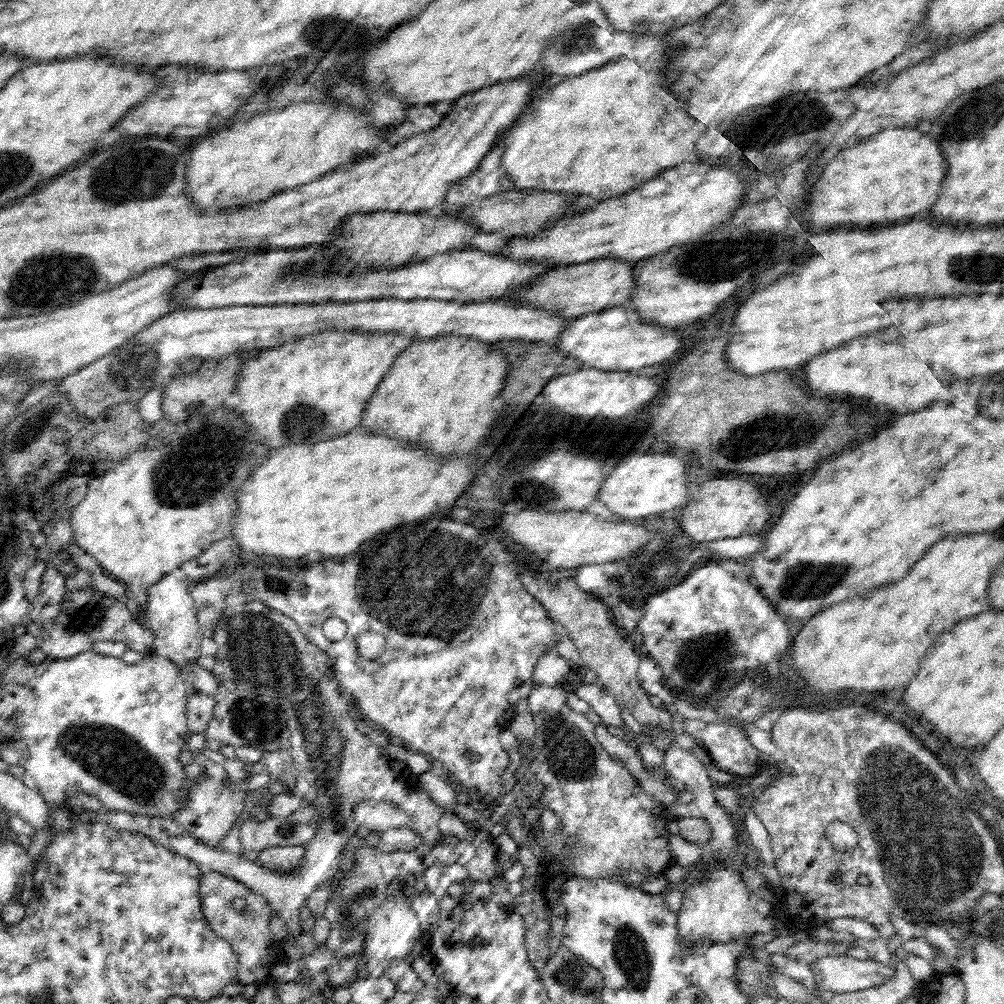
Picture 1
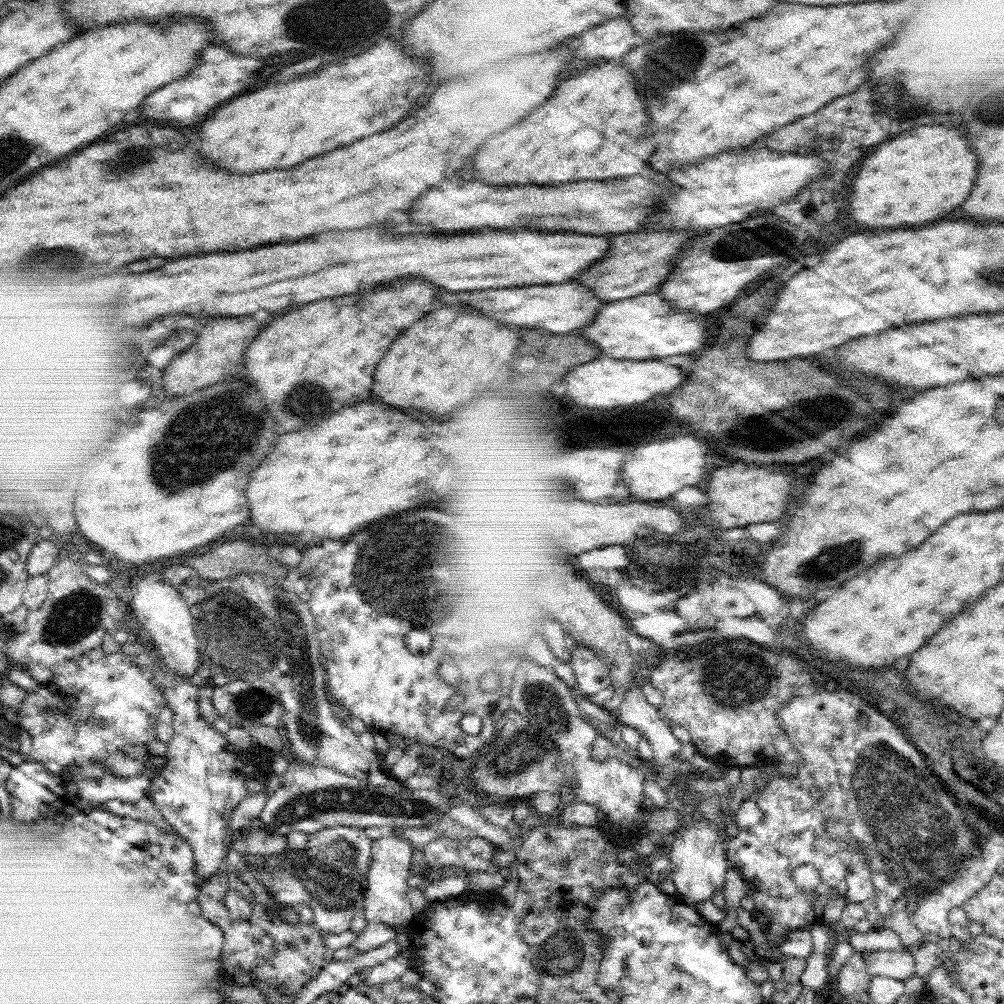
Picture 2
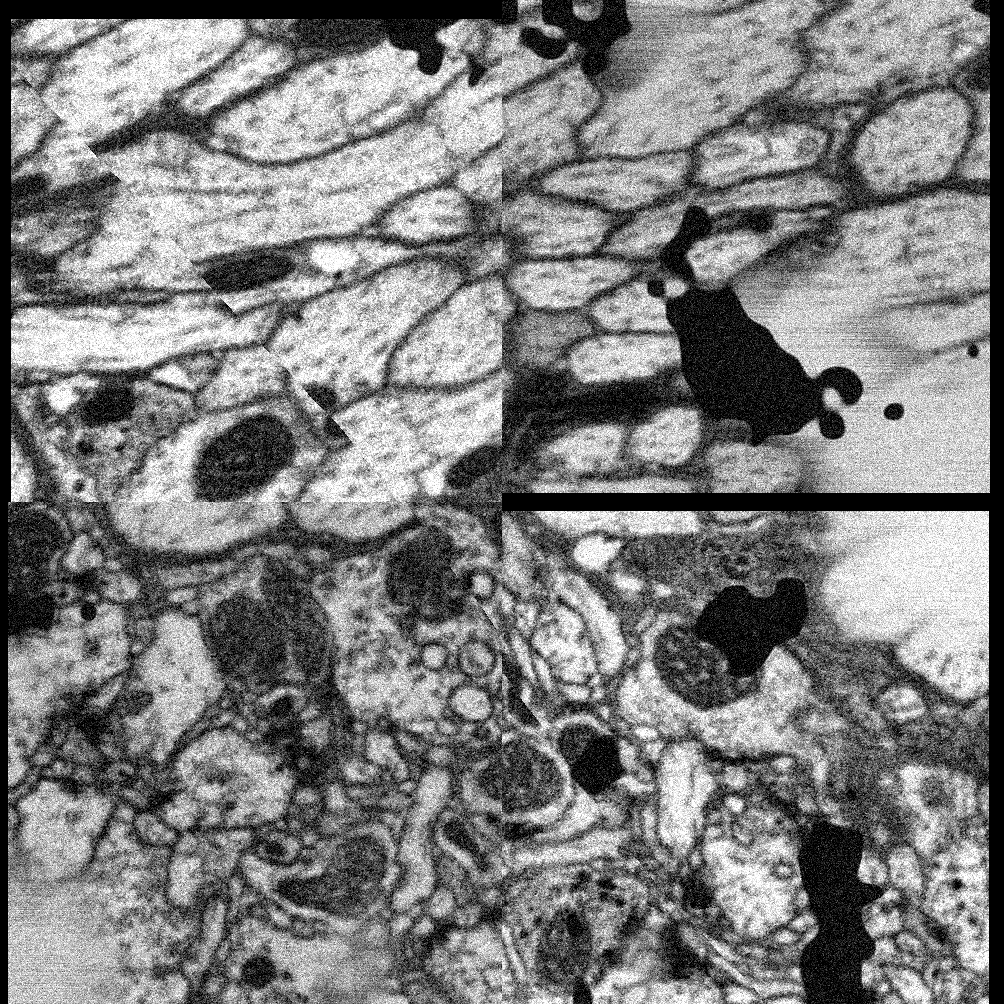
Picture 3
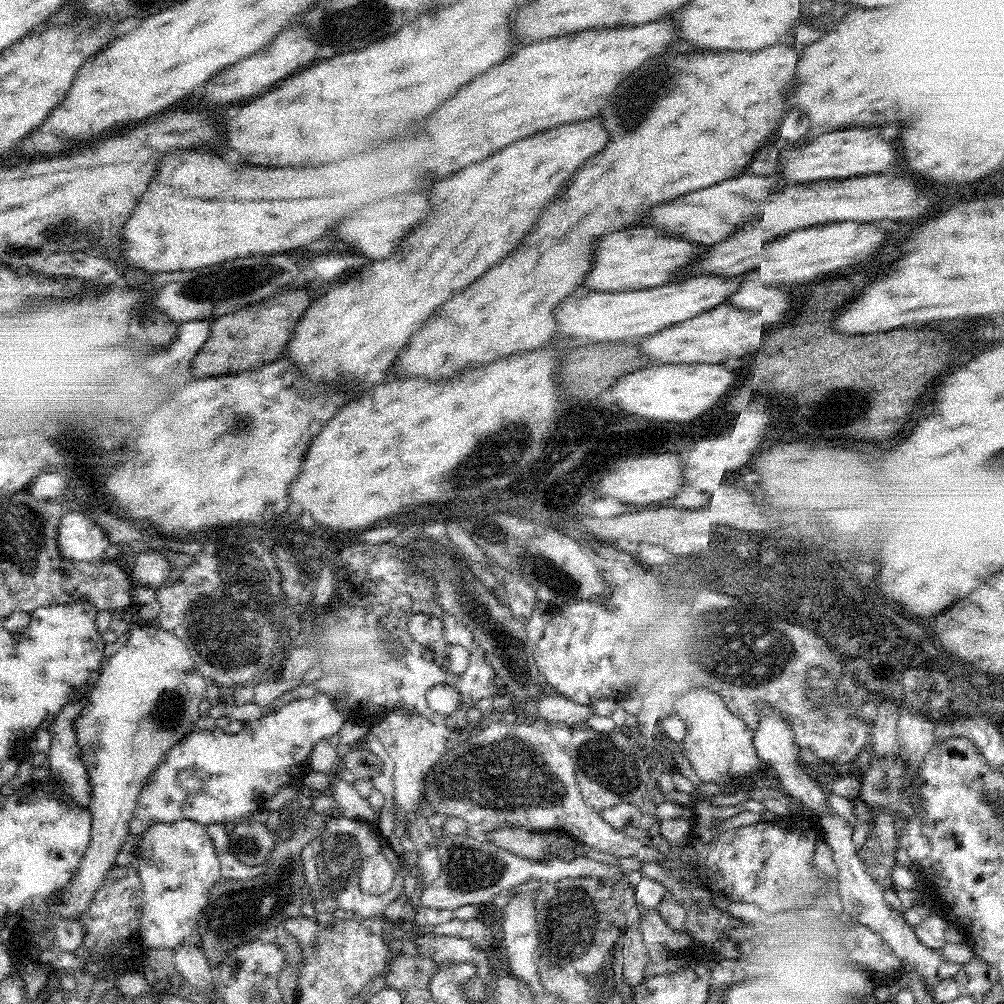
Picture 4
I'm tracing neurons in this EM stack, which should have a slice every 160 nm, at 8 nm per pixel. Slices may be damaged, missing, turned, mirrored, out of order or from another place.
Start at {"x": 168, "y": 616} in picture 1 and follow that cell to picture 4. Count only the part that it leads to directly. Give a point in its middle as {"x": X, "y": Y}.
{"x": 144, "y": 701}

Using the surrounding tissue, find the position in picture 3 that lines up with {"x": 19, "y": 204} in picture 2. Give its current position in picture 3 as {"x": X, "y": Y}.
{"x": 41, "y": 236}

